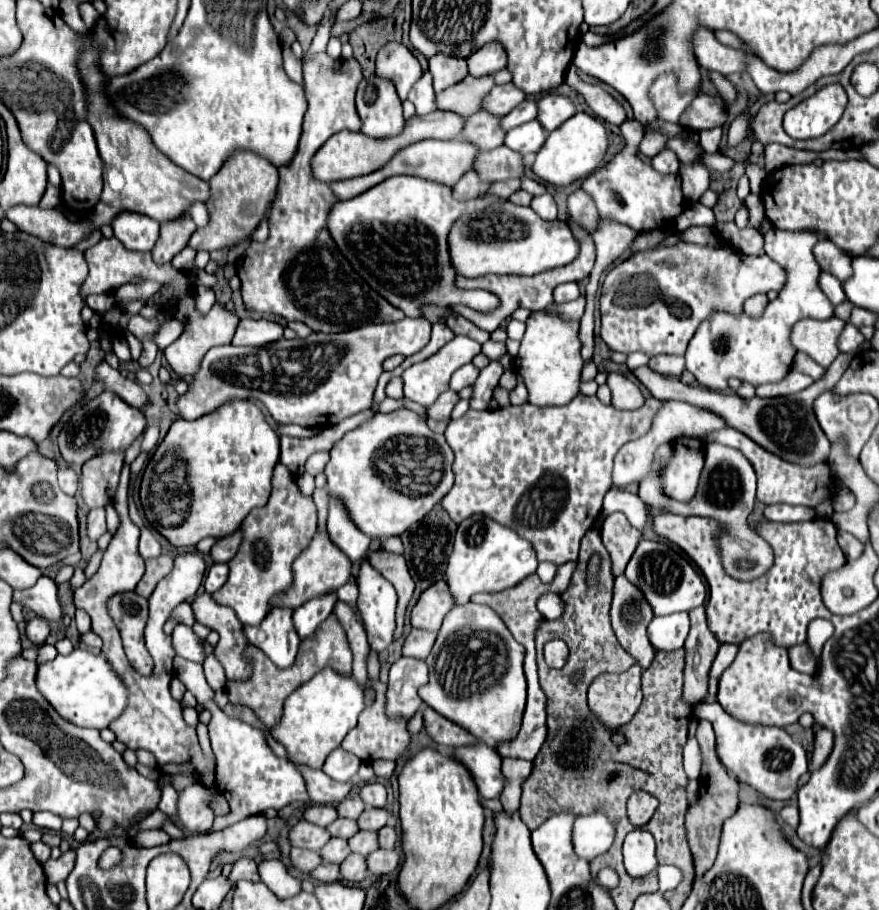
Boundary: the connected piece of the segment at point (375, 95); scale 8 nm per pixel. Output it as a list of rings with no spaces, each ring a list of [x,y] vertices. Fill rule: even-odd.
[[[370,76],[358,84],[356,110],[362,118],[362,132],[374,138],[396,136],[404,128],[402,102],[390,80]]]

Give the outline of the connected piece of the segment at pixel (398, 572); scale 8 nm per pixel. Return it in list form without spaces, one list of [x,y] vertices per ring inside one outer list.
[[[376,550],[368,554],[370,564],[396,588],[398,592],[398,608],[396,608],[396,638],[402,636],[402,626],[404,626],[404,614],[406,614],[406,606],[408,600],[414,592],[414,580],[408,574],[406,568],[406,560],[402,554],[390,554],[386,550]]]

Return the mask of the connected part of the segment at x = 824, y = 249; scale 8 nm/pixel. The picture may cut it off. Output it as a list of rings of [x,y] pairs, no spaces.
[[[820,238],[820,242],[814,248],[814,256],[822,268],[822,272],[830,272],[840,282],[852,278],[852,258],[836,248],[830,240]]]

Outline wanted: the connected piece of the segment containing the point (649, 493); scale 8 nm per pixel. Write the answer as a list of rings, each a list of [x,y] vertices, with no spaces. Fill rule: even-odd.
[[[672,442],[662,444],[656,452],[654,464],[652,464],[652,472],[650,476],[640,484],[638,496],[640,500],[646,504],[646,508],[654,508],[654,510],[666,510],[670,514],[680,514],[680,516],[704,516],[704,518],[712,518],[722,526],[722,536],[718,536],[718,550],[720,550],[720,562],[724,564],[725,572],[736,580],[756,580],[758,576],[762,576],[764,572],[768,572],[768,568],[772,568],[774,564],[774,554],[771,547],[765,541],[757,541],[757,537],[747,537],[748,516],[754,508],[754,500],[756,500],[756,474],[752,464],[748,462],[748,458],[730,446],[724,444],[708,444],[706,450],[706,466],[702,470],[700,476],[700,488],[694,496],[692,502],[676,502],[670,500],[664,492],[662,486],[658,484],[658,470],[664,468],[666,459],[672,457]],[[736,558],[750,558],[756,562],[756,568],[748,570],[748,572],[738,572],[734,568],[734,560]]]

